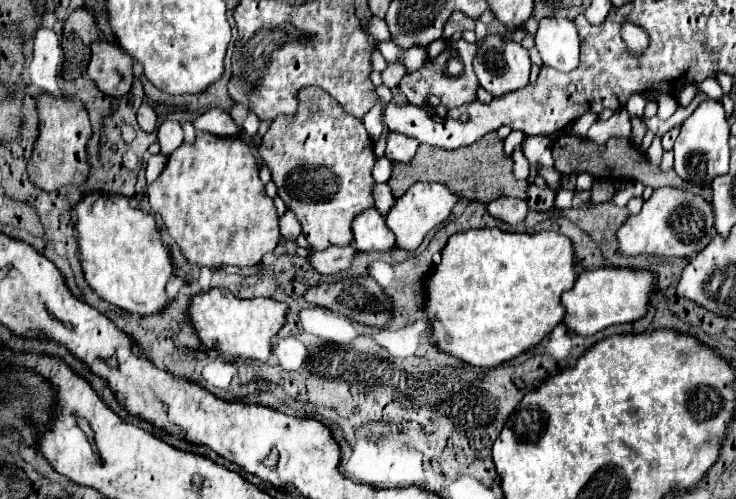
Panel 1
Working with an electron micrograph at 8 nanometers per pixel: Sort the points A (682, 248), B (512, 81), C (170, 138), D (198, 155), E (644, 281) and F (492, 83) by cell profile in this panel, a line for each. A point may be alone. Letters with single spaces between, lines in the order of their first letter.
A
B F
C
D
E

